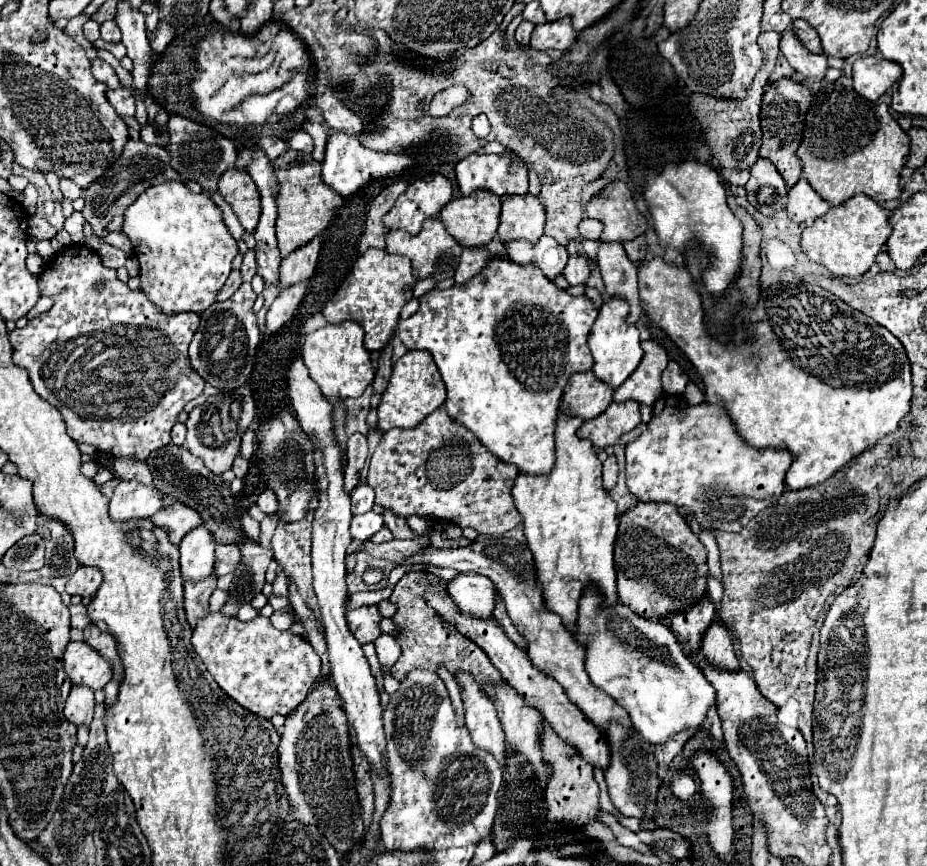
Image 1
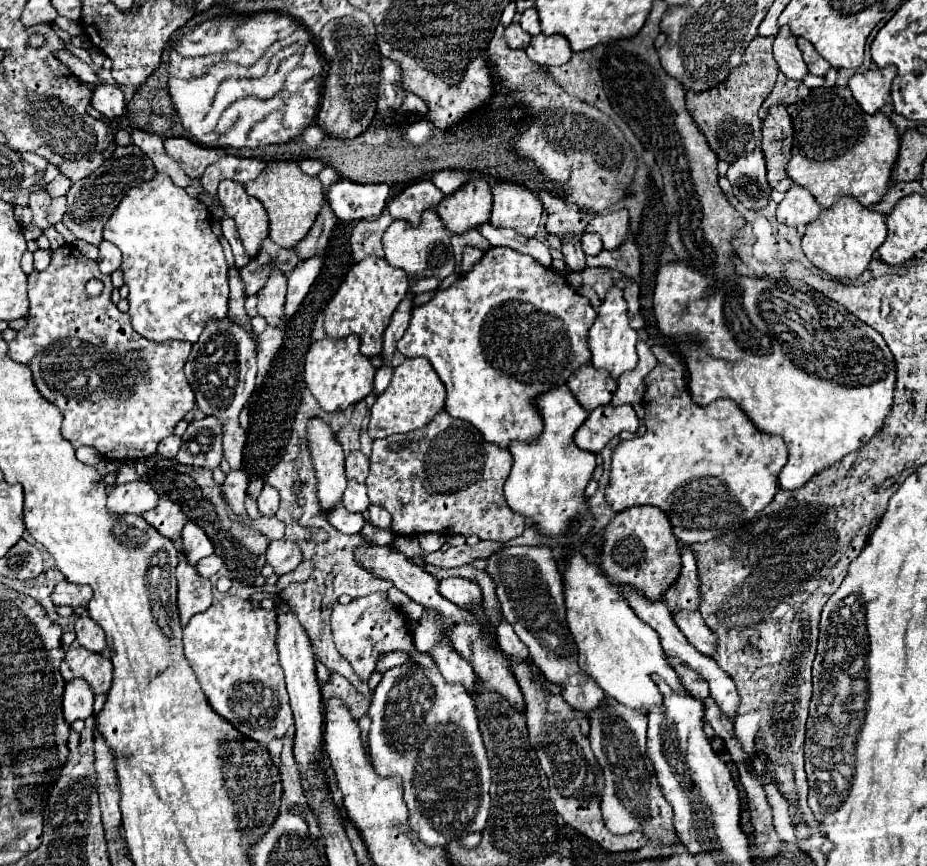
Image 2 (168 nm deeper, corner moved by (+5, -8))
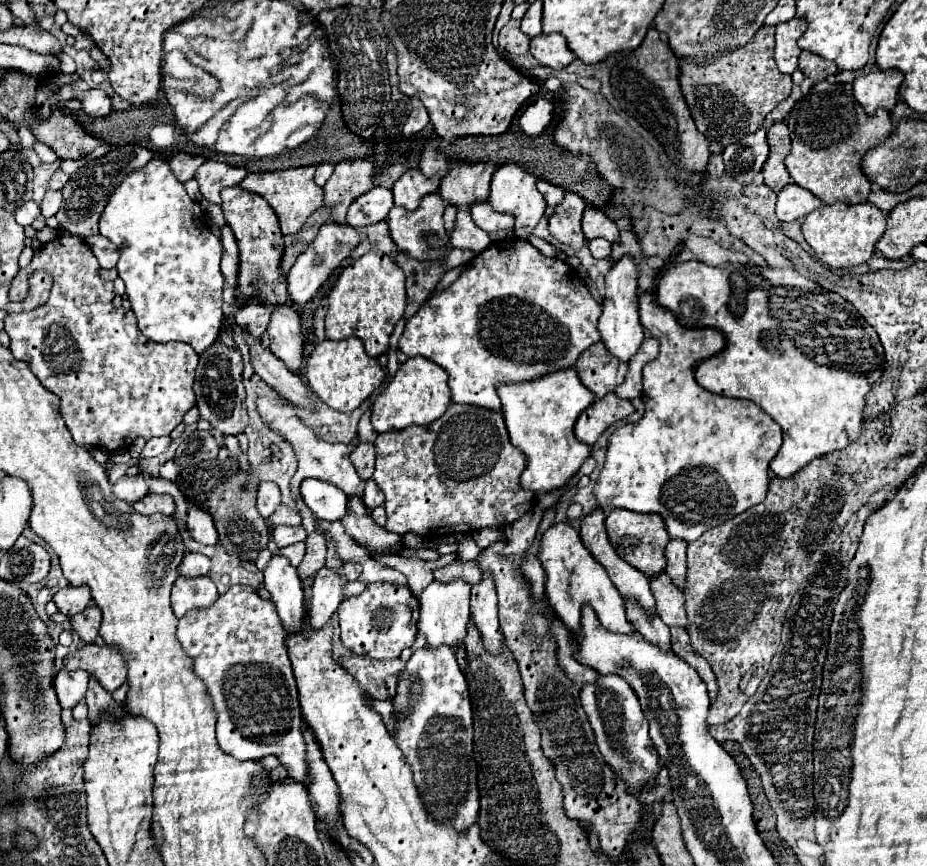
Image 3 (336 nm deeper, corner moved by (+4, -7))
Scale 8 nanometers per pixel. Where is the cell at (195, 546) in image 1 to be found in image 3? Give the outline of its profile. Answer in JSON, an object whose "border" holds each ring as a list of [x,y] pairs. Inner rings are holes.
{"border":[[[195,506],[189,508],[187,530],[191,532],[193,540],[197,540],[201,544],[217,544],[215,524],[213,524],[211,516],[207,516],[207,512],[203,512],[201,508],[195,508]]]}

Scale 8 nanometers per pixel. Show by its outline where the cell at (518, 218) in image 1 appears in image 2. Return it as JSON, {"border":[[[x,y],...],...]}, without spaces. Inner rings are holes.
{"border":[[[496,183],[492,195],[494,207],[490,225],[514,229],[526,239],[536,235],[542,217],[542,203],[536,193],[514,183]]]}

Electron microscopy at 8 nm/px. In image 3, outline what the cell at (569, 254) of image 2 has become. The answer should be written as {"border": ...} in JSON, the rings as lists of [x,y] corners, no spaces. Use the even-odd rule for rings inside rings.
{"border":[[[565,192],[563,202],[555,206],[553,216],[549,218],[551,234],[565,246],[571,246],[573,250],[583,248],[587,242],[581,230],[583,210],[585,210],[583,198],[579,198],[575,192]]]}

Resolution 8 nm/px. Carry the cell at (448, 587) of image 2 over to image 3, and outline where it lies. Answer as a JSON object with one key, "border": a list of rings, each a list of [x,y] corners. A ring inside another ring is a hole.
{"border":[[[455,558],[451,564],[443,568],[437,568],[433,574],[435,580],[467,580],[469,584],[477,584],[483,576],[475,560],[461,560],[461,558]]]}

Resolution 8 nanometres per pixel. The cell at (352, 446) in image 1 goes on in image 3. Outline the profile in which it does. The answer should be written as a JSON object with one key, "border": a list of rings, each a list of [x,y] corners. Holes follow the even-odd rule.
{"border":[[[361,442],[359,446],[355,446],[355,450],[351,452],[351,462],[353,462],[355,470],[359,472],[359,478],[369,480],[373,476],[373,468],[375,468],[375,448],[373,448],[373,444]]]}

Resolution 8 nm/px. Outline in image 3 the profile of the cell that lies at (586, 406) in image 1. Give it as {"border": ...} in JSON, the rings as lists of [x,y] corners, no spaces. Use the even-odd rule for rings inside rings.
{"border":[[[597,342],[587,352],[583,352],[583,356],[579,356],[575,364],[581,382],[591,388],[597,398],[603,398],[605,394],[613,392],[619,384],[623,384],[627,366],[627,362],[615,360],[615,356],[607,352],[603,342]]]}

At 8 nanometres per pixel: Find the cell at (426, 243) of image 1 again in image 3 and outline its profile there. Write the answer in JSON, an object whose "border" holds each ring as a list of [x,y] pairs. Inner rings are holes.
{"border":[[[439,194],[423,196],[417,210],[393,206],[387,216],[393,242],[415,260],[443,260],[443,258],[447,258],[449,252],[453,250],[453,246],[451,246],[447,230],[443,226],[443,208],[445,208],[445,204]]]}

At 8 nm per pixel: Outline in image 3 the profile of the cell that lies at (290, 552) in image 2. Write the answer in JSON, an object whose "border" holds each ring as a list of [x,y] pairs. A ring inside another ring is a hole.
{"border":[[[275,526],[273,530],[273,538],[279,548],[285,548],[295,542],[303,542],[305,536],[307,532],[303,530],[303,526]]]}

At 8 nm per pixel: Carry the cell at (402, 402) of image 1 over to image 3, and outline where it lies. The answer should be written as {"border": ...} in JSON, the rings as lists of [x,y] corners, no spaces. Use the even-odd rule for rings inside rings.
{"border":[[[409,358],[399,366],[391,384],[375,398],[371,406],[371,422],[377,432],[403,430],[409,424],[429,424],[441,418],[451,404],[451,394],[447,386],[447,372],[435,366],[427,358]]]}

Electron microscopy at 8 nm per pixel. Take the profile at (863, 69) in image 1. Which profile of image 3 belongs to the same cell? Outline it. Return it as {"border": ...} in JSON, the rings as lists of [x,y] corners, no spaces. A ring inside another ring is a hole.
{"border":[[[879,70],[867,76],[859,76],[853,82],[853,92],[857,102],[867,114],[873,114],[877,108],[893,110],[897,104],[899,86],[903,82],[903,72],[899,70]]]}

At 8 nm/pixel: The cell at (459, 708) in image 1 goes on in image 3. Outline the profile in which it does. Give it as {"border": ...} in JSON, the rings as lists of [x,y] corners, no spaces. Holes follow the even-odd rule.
{"border":[[[373,582],[363,594],[345,598],[337,608],[341,642],[357,656],[369,656],[373,660],[399,658],[405,648],[411,648],[417,634],[419,600],[405,584]],[[389,624],[389,626],[385,626]]]}

